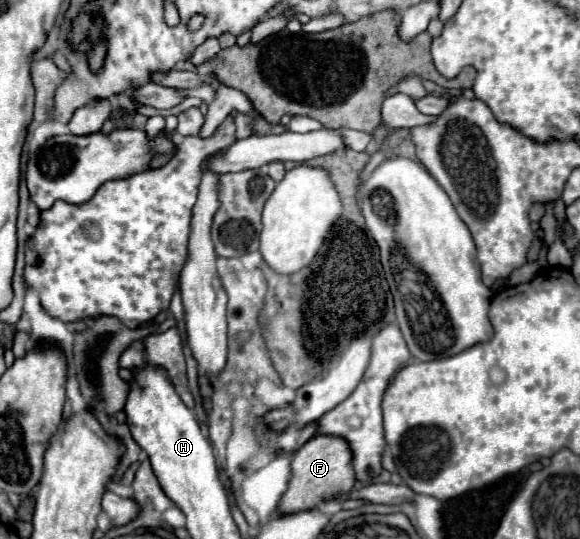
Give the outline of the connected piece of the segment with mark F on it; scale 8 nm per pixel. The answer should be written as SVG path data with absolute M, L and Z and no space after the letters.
M317 435L311 441L307 441L293 457L291 471L293 479L289 483L289 489L285 491L279 513L293 513L303 509L317 507L319 501L329 499L329 495L337 495L337 491L351 491L355 487L355 469L353 469L353 451L349 443L341 437L333 435Z

